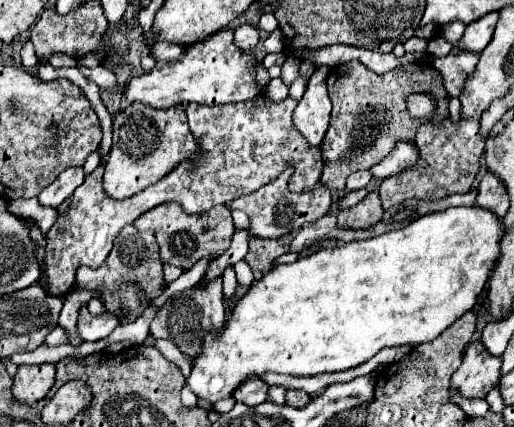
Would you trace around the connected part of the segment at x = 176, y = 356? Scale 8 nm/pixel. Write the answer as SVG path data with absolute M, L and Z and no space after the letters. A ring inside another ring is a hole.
M156 340L156 348L164 354L164 358L168 358L170 362L174 362L182 374L188 378L190 376L190 370L192 370L192 362L170 342L170 340Z

